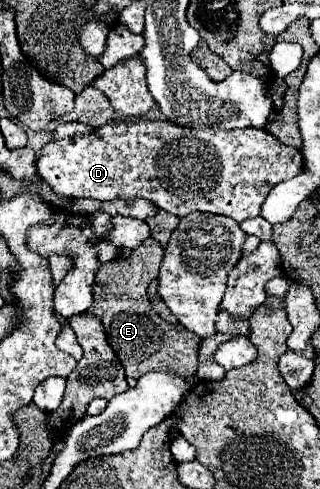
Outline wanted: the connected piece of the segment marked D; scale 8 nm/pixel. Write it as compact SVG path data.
M117 118L87 136L73 136L45 144L37 166L39 174L51 184L51 188L69 198L145 198L175 216L187 216L193 210L201 210L229 216L241 224L261 214L261 204L275 184L299 174L303 168L303 156L297 148L281 144L263 128L221 130L213 126L195 130L161 120Z

